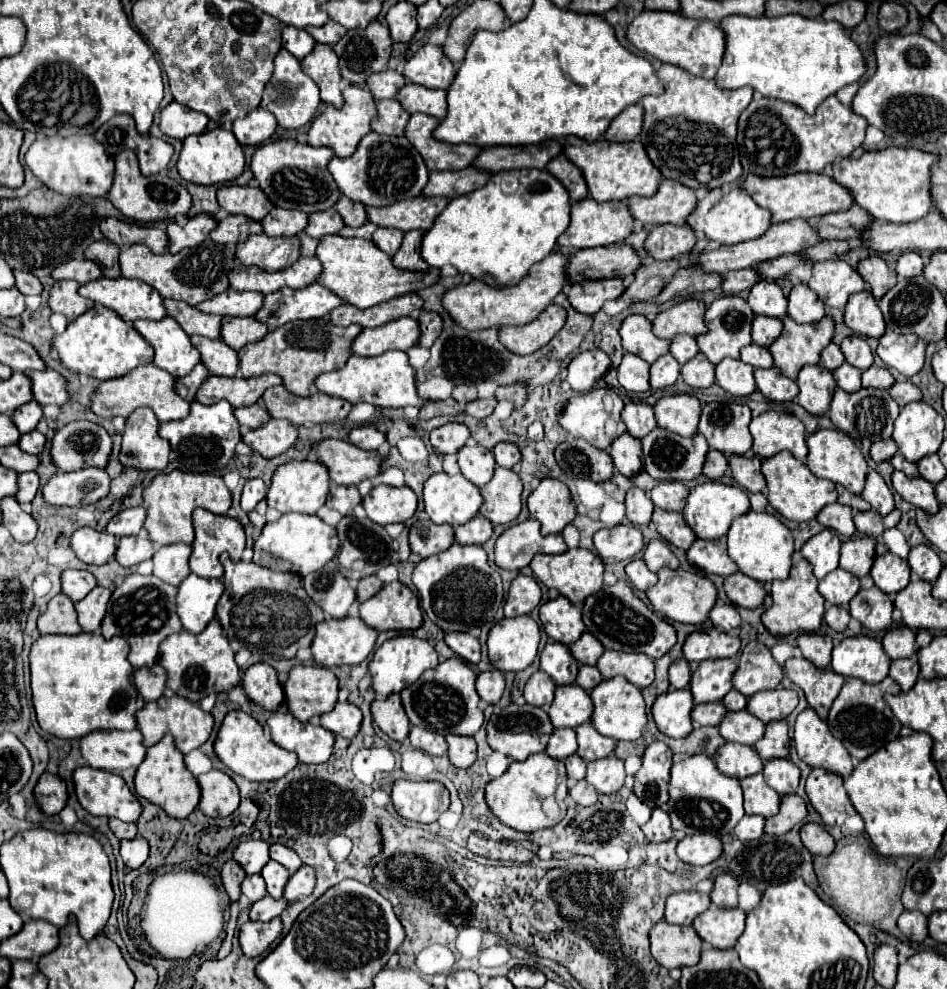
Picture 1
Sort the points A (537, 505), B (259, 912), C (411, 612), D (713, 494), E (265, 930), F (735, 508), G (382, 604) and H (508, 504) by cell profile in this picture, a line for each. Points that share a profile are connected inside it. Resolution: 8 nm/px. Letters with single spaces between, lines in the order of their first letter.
A
B
C G
D F
E
H

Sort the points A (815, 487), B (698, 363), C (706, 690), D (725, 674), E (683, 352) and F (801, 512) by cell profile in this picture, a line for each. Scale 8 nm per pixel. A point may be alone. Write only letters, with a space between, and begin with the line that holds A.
A F
B
C D
E

